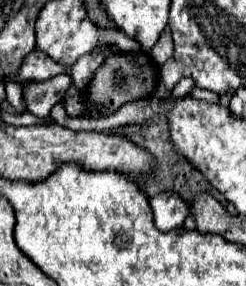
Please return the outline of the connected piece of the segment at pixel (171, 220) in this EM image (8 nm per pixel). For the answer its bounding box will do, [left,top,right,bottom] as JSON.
[150,191,190,233]

